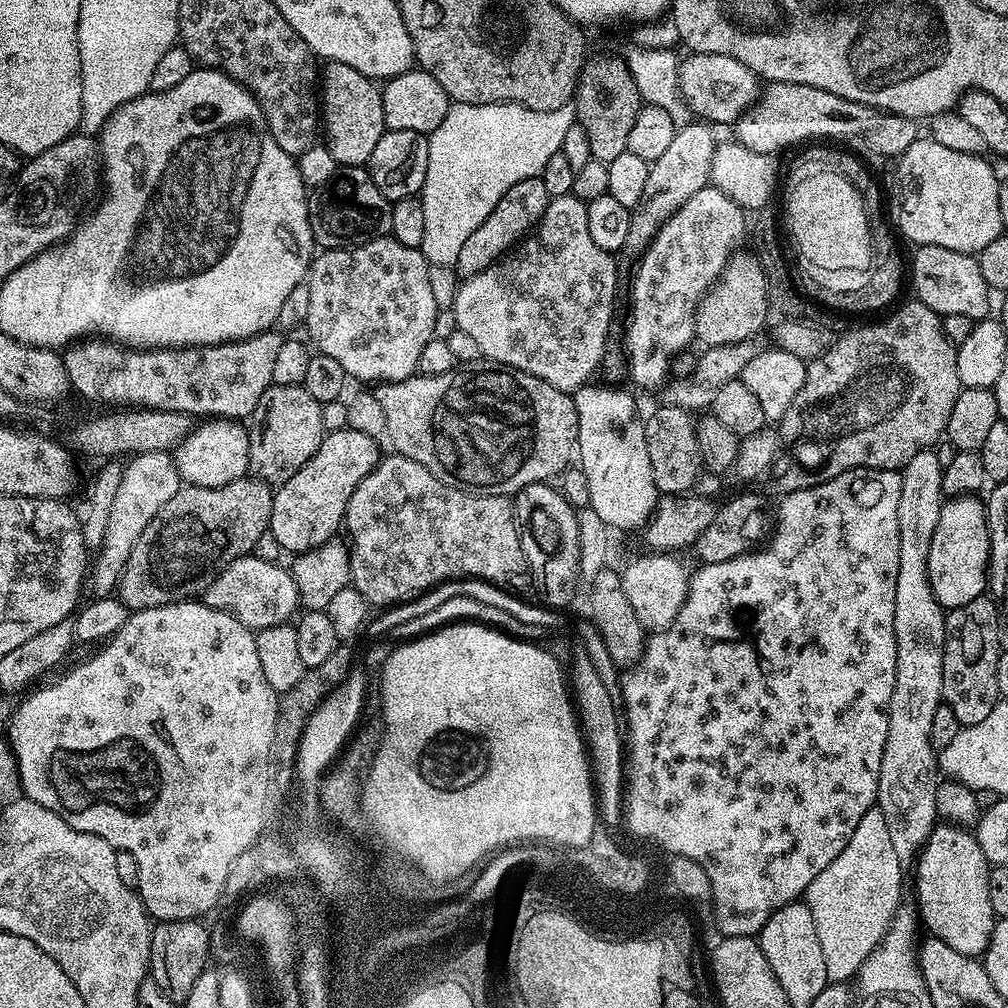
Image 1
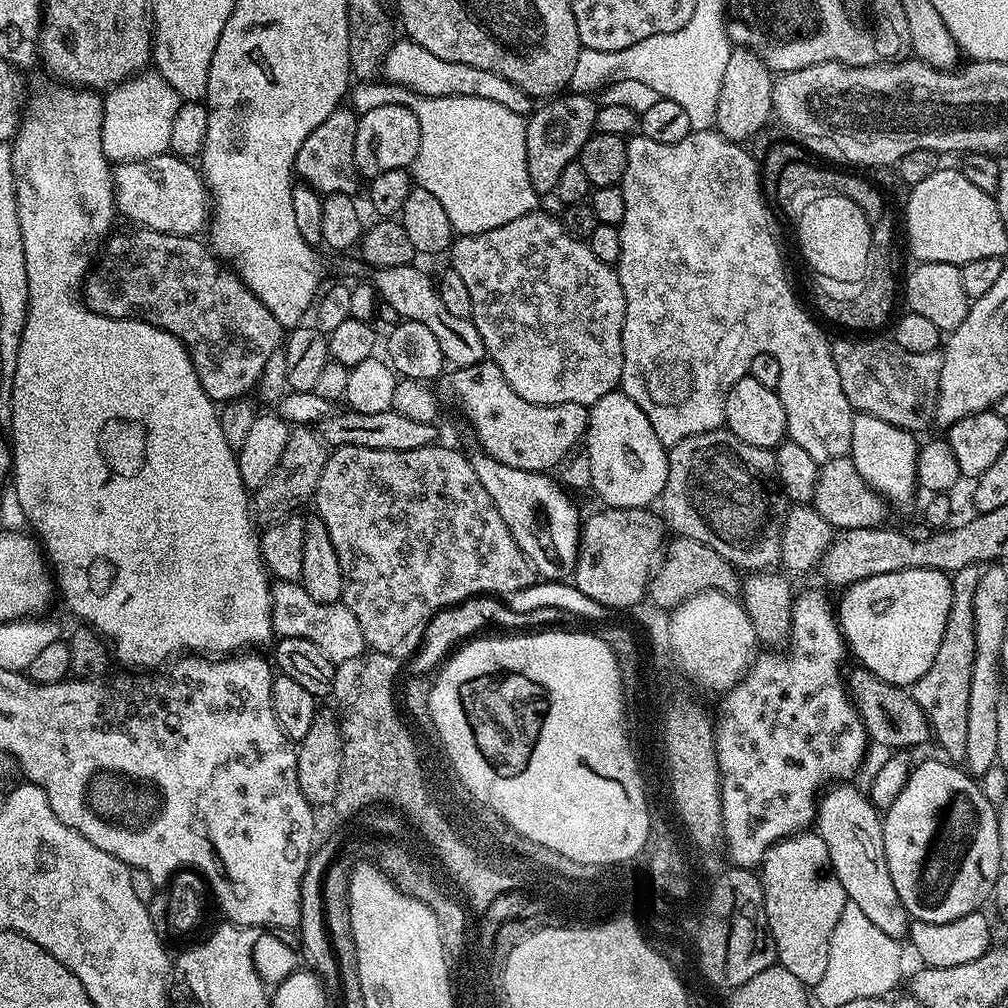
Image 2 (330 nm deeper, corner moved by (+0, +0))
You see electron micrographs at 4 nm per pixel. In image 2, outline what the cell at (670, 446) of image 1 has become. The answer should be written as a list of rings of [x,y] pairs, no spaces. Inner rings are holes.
[[[721,426],[714,430],[710,430],[709,432],[694,434],[690,438],[682,438],[682,442],[673,444],[668,448],[668,473],[666,474],[666,486],[660,491],[658,508],[662,513],[663,523],[667,525],[671,531],[673,528],[673,533],[675,533],[676,536],[694,538],[698,542],[702,542],[706,546],[710,546],[710,550],[714,550],[718,554],[722,554],[722,558],[726,558],[734,569],[742,570],[742,568],[744,568],[743,570],[772,570],[775,569],[772,568],[775,564],[779,565],[781,563],[780,549],[774,543],[778,536],[778,528],[777,525],[772,525],[772,515],[776,512],[776,499],[781,499],[781,496],[782,489],[776,475],[775,451],[770,448],[750,446],[750,442],[742,442],[742,438],[738,438],[733,434],[733,432],[728,431],[727,427]]]

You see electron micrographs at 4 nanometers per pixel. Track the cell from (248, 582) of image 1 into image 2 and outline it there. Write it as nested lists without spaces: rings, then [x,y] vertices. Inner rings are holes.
[[[281,580],[272,584],[272,631],[277,637],[289,636],[290,638],[306,638],[314,642],[330,658],[330,662],[339,665],[347,659],[363,657],[366,652],[362,626],[358,626],[358,618],[350,614],[350,610],[344,603],[338,604],[319,604],[306,594],[303,584],[290,580]]]

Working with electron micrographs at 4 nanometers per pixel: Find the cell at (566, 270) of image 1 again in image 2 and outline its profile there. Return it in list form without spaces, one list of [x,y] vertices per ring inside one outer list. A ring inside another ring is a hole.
[[[537,210],[535,212],[522,214],[522,218],[514,218],[514,222],[506,222],[506,226],[498,226],[494,230],[486,230],[482,234],[474,234],[473,236],[457,235],[452,241],[450,249],[450,257],[451,256],[452,260],[450,260],[450,267],[459,274],[462,278],[462,283],[470,289],[470,306],[472,307],[471,322],[473,326],[477,328],[478,334],[481,335],[482,342],[484,343],[487,352],[487,359],[491,360],[493,364],[496,364],[498,370],[502,370],[506,382],[510,382],[510,386],[522,398],[526,398],[526,402],[534,402],[535,404],[583,404],[585,406],[591,406],[598,402],[598,398],[602,398],[607,392],[613,391],[613,389],[619,385],[620,375],[622,374],[622,326],[624,325],[624,315],[626,314],[626,298],[622,294],[619,271],[617,271],[617,269],[611,264],[598,262],[597,256],[594,255],[594,250],[590,250],[585,241],[579,240],[576,236],[570,235],[570,233],[564,229],[563,219],[556,217],[555,220],[550,213],[543,212],[543,210]]]

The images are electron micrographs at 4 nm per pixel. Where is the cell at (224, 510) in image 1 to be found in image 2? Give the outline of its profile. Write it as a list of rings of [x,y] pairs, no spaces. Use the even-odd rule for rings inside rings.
[[[296,426],[288,433],[286,448],[282,453],[281,461],[278,462],[277,468],[273,471],[269,480],[254,492],[254,516],[261,525],[267,526],[276,524],[279,520],[285,520],[286,517],[293,515],[304,503],[311,501],[316,494],[318,478],[322,478],[322,470],[326,466],[330,448],[323,440],[319,431],[312,426]]]

